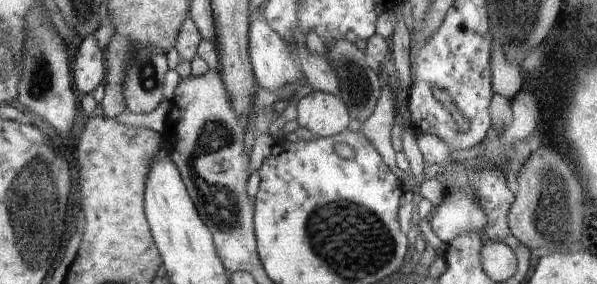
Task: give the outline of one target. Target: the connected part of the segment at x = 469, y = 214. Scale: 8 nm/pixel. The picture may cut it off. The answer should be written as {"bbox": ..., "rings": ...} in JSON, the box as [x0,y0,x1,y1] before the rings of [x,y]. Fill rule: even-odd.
{"bbox":[429,187,486,245],"rings":[[[469,187],[460,193],[446,192],[443,201],[436,208],[433,208],[433,213],[429,218],[434,234],[447,245],[456,237],[466,234],[468,231],[478,231],[480,233],[486,221],[484,211],[479,207],[473,191]]]}

